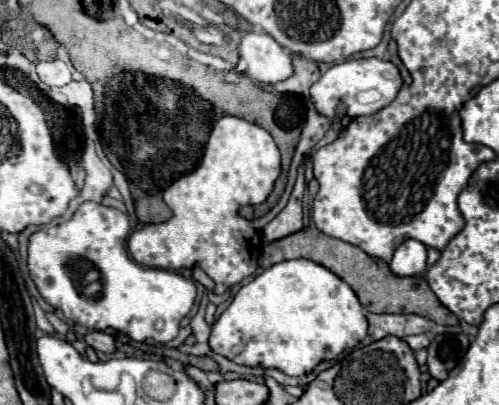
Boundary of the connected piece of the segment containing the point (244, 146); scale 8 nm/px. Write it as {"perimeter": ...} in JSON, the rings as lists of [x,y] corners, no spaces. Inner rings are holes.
{"perimeter":[[[223,116],[211,130],[211,136],[204,147],[201,162],[197,168],[177,180],[173,180],[167,190],[163,190],[163,200],[173,210],[173,216],[163,224],[149,224],[131,234],[127,246],[131,256],[153,268],[193,268],[199,266],[215,282],[215,292],[223,294],[229,286],[241,282],[257,270],[257,260],[261,256],[261,236],[255,232],[251,222],[241,218],[237,210],[241,206],[255,206],[265,202],[265,196],[271,194],[273,184],[281,172],[280,152],[269,132],[263,128],[241,120],[237,116]]]}

